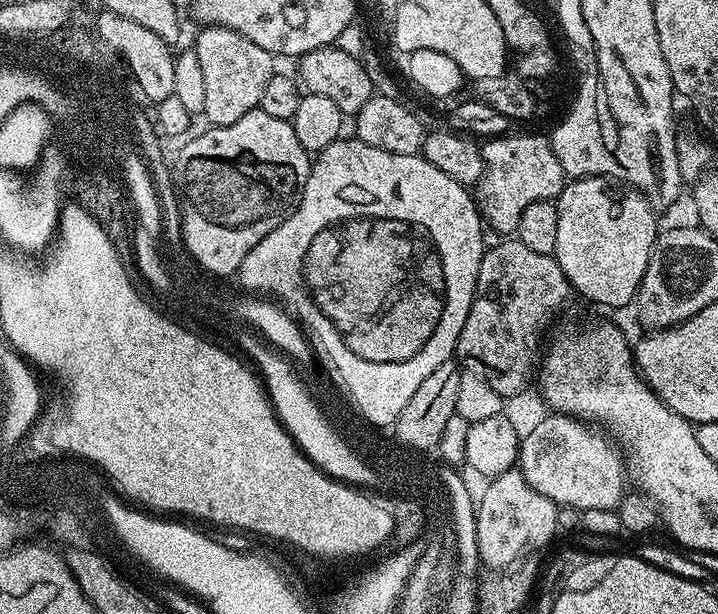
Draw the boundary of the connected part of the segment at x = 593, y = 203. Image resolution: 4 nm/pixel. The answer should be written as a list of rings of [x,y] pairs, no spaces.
[[[582,176],[565,183],[555,205],[558,210],[558,246],[554,255],[569,284],[596,304],[605,304],[608,308],[624,308],[627,304],[629,307],[636,299],[636,291],[646,273],[658,235],[658,216],[648,199],[635,188],[613,182],[609,177]]]

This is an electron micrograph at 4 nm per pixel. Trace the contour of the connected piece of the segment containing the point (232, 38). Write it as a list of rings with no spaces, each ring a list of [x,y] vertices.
[[[204,26],[196,36],[194,50],[202,65],[202,79],[206,86],[206,106],[203,115],[208,116],[208,124],[221,128],[230,126],[250,110],[259,108],[262,90],[274,74],[274,57],[262,46],[254,46],[250,38],[229,28]]]

